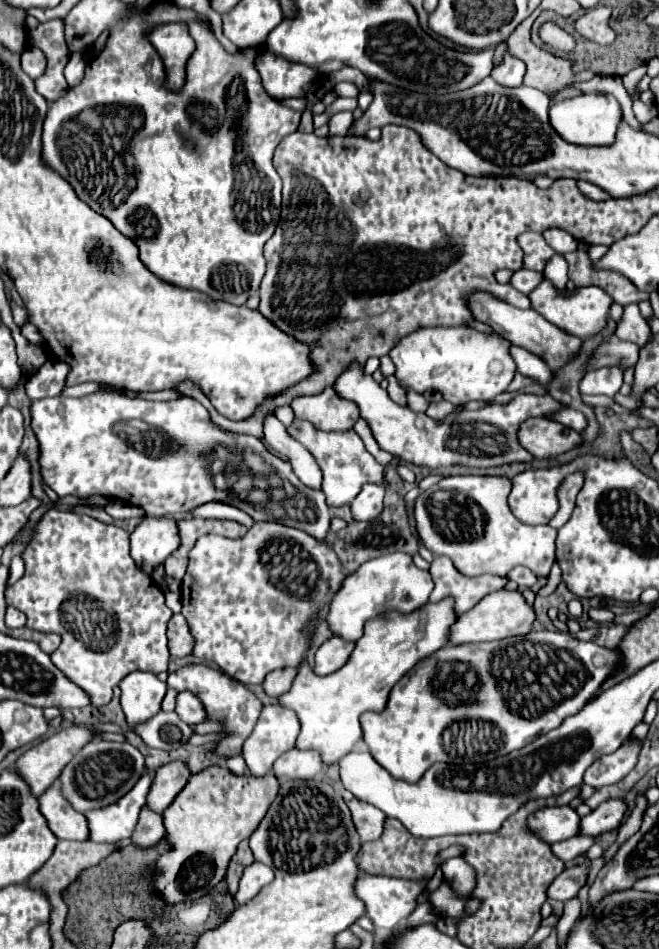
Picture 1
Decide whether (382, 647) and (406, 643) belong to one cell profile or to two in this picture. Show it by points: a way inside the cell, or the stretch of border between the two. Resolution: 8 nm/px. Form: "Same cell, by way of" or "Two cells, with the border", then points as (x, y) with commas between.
Same cell, by way of (392, 653)

